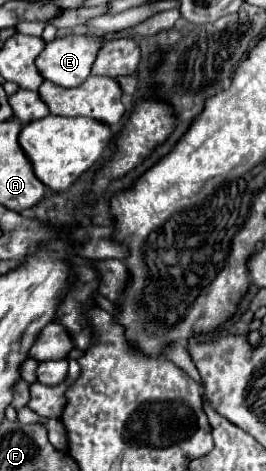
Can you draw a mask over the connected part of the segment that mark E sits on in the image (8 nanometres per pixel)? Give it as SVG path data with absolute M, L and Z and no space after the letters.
M67 35L47 43L35 63L41 69L41 75L55 85L77 87L89 77L91 65L101 47L103 37Z

